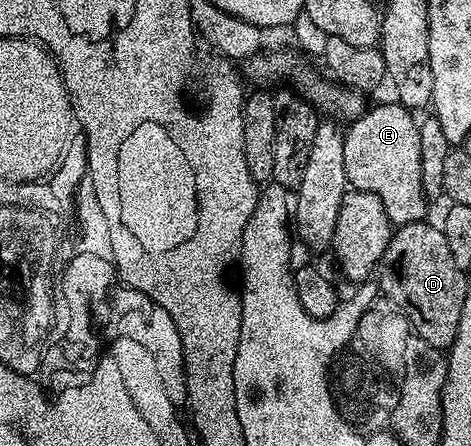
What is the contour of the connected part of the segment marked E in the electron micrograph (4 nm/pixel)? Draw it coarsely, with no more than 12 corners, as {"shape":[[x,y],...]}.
{"shape":[[399,103],[365,108],[342,152],[352,189],[393,226],[429,215],[419,124]]}

